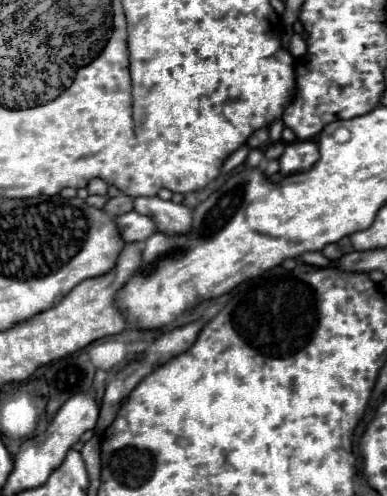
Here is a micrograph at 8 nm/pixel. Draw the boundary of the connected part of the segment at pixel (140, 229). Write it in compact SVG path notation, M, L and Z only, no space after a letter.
M127 212L123 216L117 216L117 226L121 230L121 236L125 242L141 242L153 236L157 230L155 222L149 216L143 216L139 212Z

